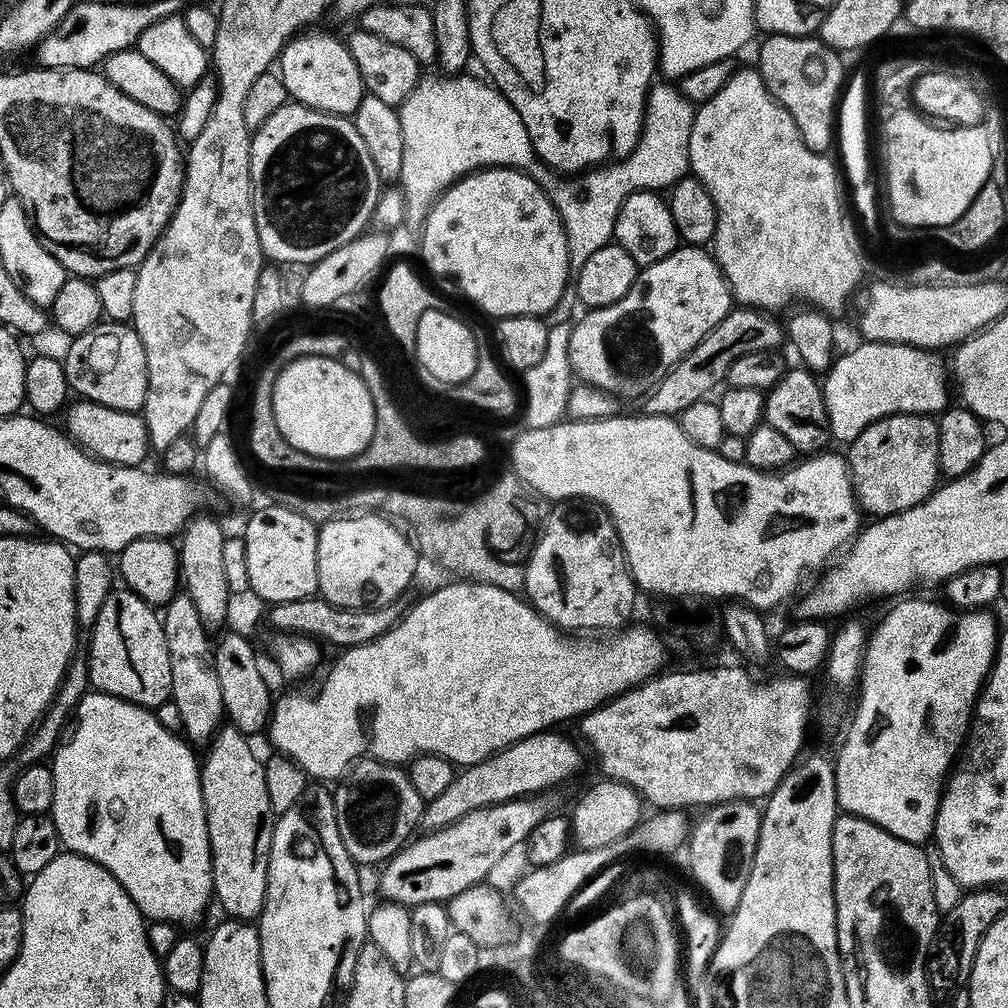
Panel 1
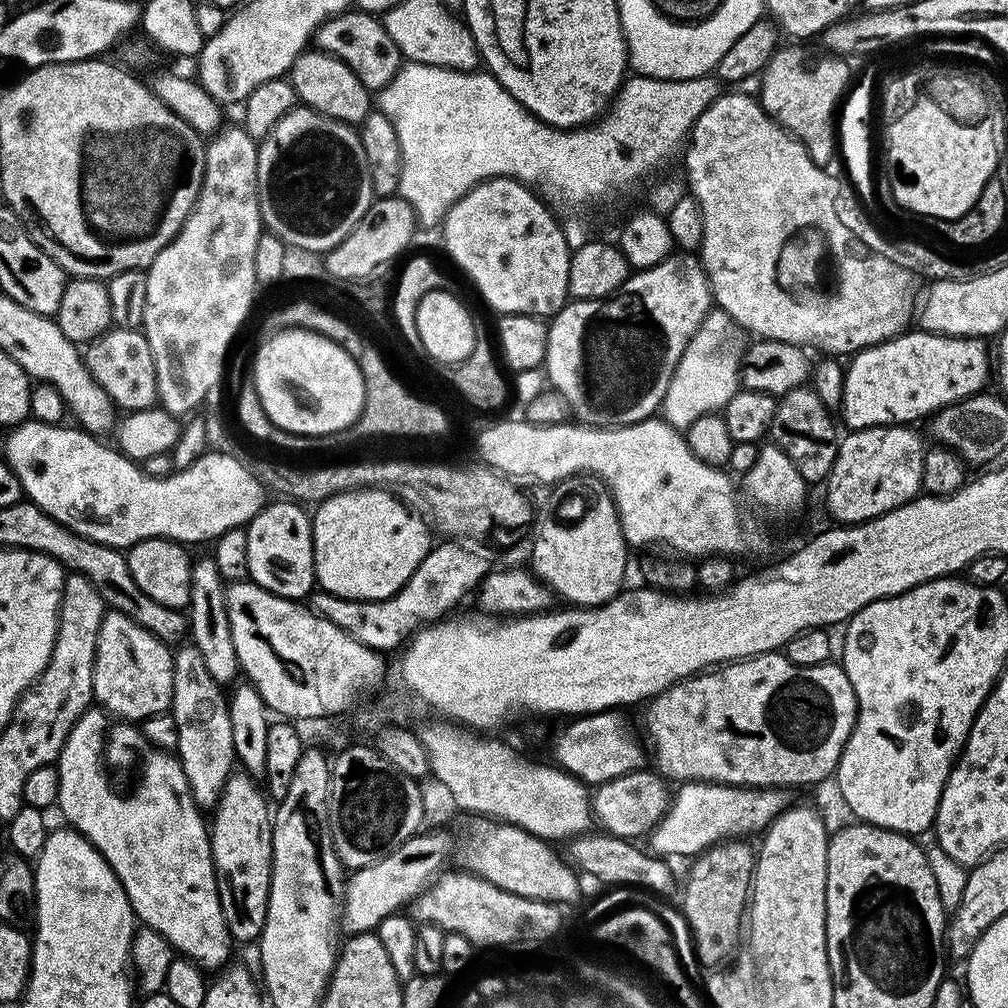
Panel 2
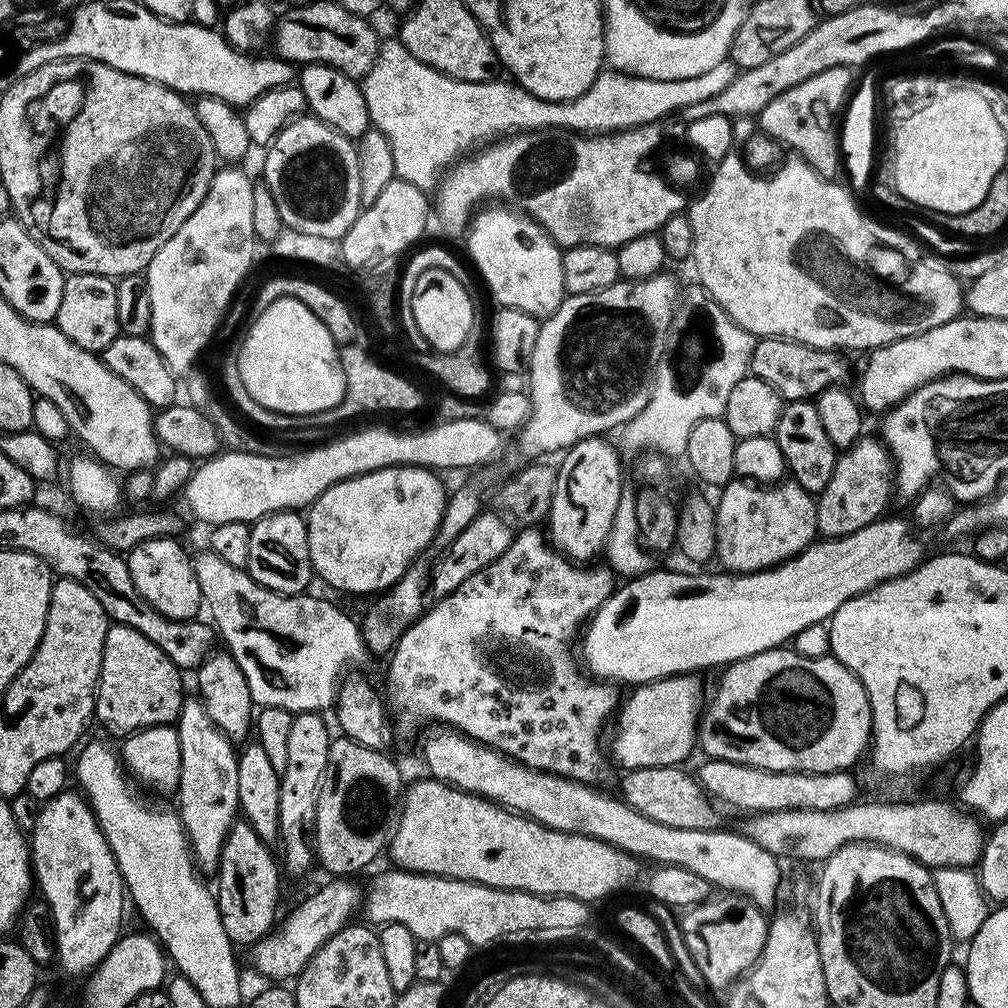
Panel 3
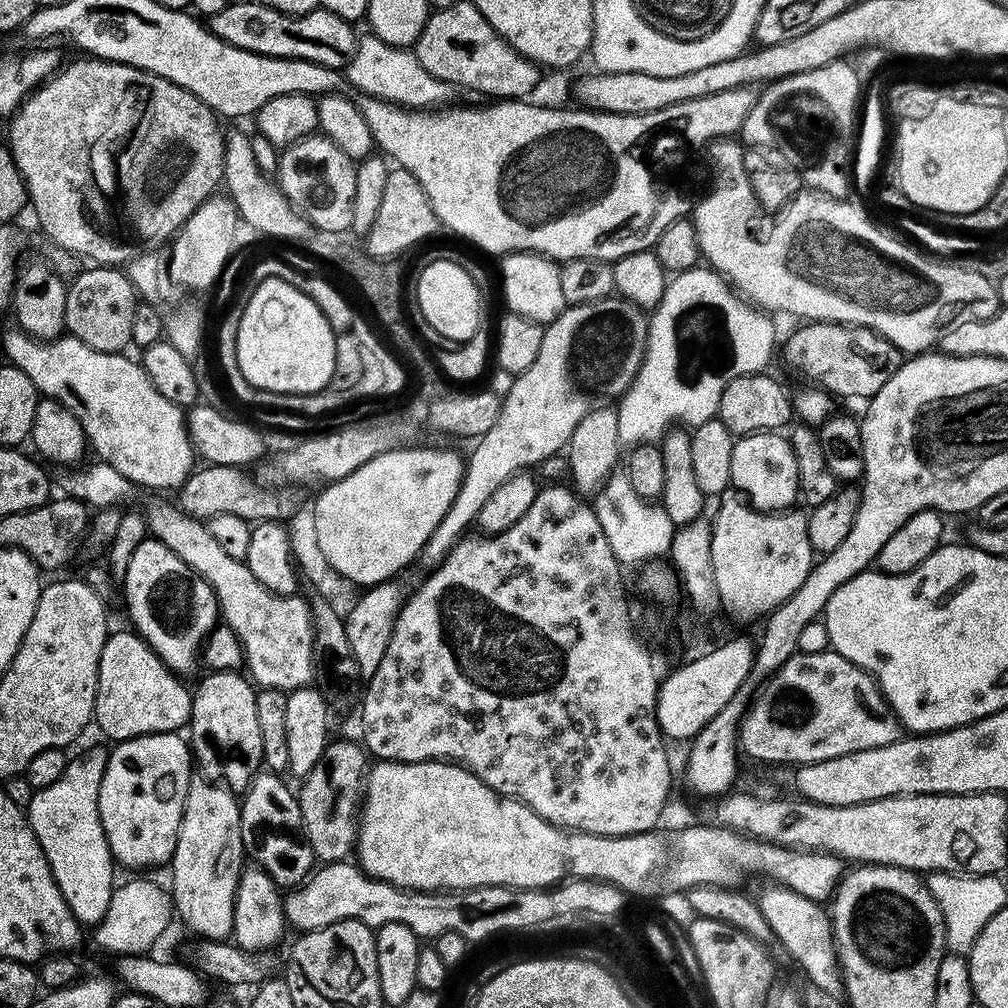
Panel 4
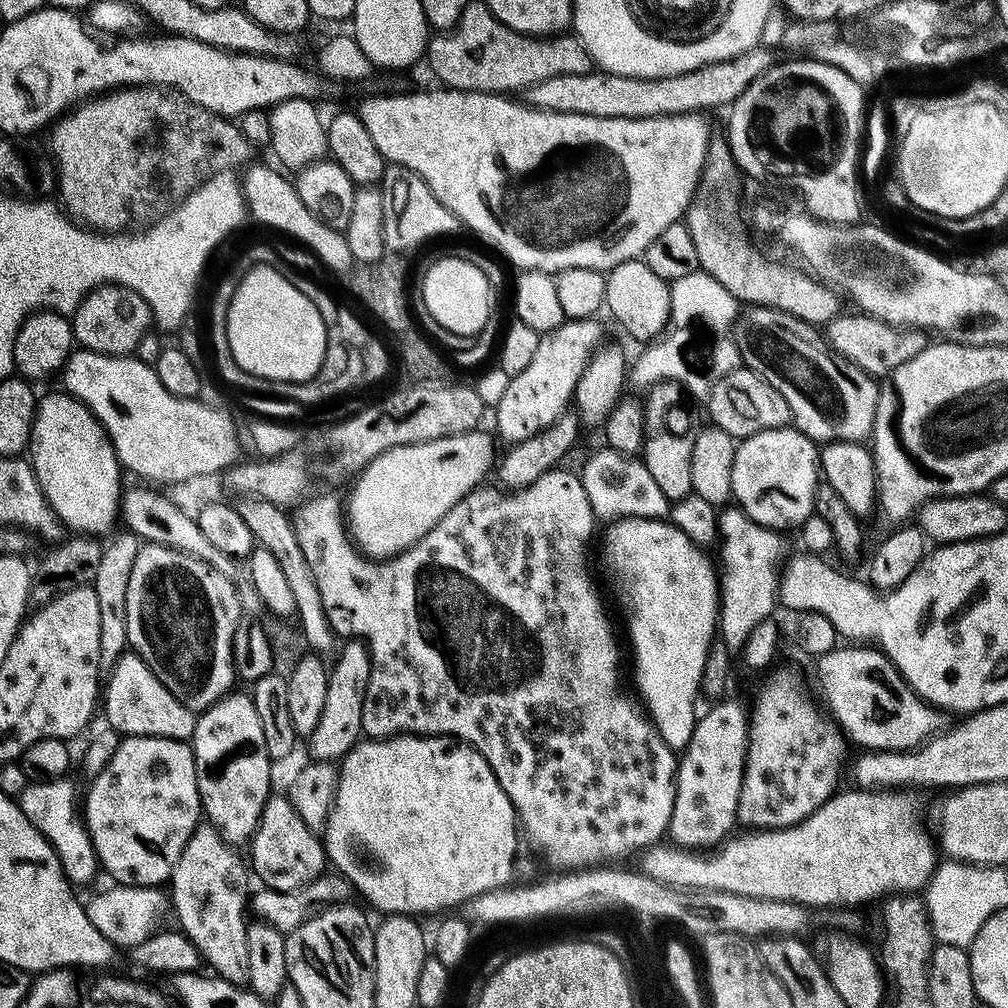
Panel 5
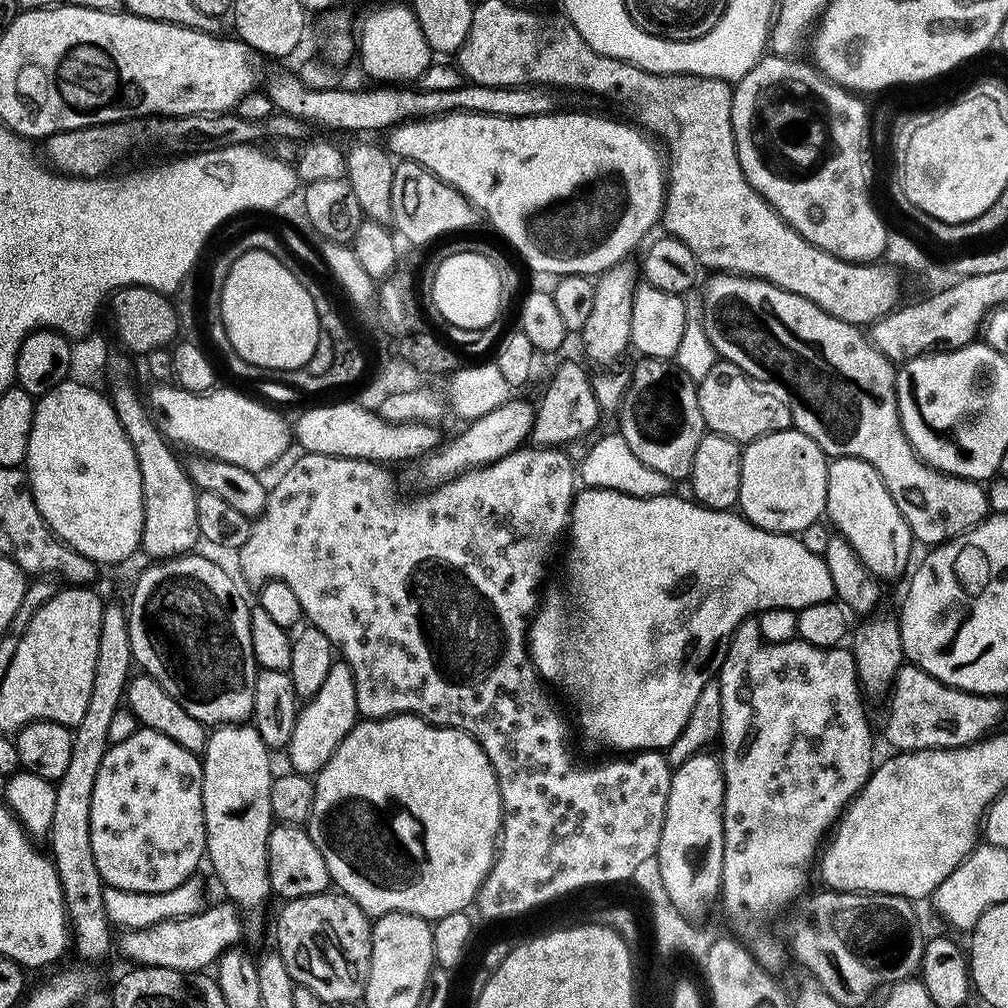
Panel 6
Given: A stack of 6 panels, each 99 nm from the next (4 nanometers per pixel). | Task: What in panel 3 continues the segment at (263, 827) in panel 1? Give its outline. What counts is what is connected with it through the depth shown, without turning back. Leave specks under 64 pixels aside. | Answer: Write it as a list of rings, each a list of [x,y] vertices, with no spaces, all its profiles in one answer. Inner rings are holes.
[[[243,818],[233,824],[222,846],[220,867],[214,876],[214,895],[222,926],[226,926],[226,934],[232,939],[233,945],[256,945],[263,936],[273,931],[277,923],[276,907],[280,904],[282,868],[268,848],[271,848],[269,841],[261,838],[254,826],[250,826]]]

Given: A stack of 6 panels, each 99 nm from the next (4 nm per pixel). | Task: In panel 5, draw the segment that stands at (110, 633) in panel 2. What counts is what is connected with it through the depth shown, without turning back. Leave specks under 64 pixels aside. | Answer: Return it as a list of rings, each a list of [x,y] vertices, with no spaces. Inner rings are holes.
[[[131,650],[124,652],[117,659],[111,671],[107,673],[106,683],[102,688],[102,716],[103,712],[105,718],[108,719],[105,720],[107,727],[119,732],[121,737],[157,736],[185,742],[191,741],[197,717],[197,713],[190,711],[182,702],[178,702],[178,698],[174,698],[174,694],[170,694],[170,690],[166,690],[166,686],[162,686],[162,682],[158,682],[158,678],[150,670],[150,666],[146,666],[144,659]]]

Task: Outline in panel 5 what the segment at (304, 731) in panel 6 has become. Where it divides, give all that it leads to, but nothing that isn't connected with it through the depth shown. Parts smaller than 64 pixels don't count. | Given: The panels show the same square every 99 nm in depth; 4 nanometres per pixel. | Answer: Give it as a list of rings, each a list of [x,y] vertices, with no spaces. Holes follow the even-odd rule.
[[[359,638],[347,641],[344,649],[341,647],[335,653],[336,665],[331,665],[328,673],[328,689],[326,690],[326,706],[322,706],[322,718],[306,737],[306,744],[312,751],[311,759],[336,762],[343,758],[352,747],[361,739],[364,727],[362,726],[362,706],[366,698],[366,686],[370,682],[370,654],[368,645]]]

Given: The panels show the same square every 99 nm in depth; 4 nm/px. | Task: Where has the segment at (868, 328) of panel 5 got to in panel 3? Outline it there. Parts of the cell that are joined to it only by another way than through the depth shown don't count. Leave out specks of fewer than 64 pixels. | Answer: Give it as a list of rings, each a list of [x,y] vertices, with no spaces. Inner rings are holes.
[[[765,336],[755,343],[752,354],[751,375],[762,378],[762,382],[770,382],[774,390],[778,390],[780,399],[812,400],[821,396],[825,390],[845,383],[848,376],[848,364],[839,351],[830,348],[811,348],[799,344],[797,340],[785,340],[782,336]]]

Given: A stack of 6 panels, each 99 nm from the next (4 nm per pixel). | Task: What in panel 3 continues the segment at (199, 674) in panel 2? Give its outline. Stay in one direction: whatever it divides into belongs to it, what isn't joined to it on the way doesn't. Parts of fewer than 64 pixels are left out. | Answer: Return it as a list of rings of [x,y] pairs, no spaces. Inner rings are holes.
[[[199,698],[185,699],[174,727],[182,754],[178,789],[180,820],[184,823],[184,833],[188,835],[188,845],[192,847],[192,859],[197,869],[201,873],[212,874],[220,867],[222,846],[240,812],[238,752],[232,749],[235,748],[233,741],[217,730],[204,701]]]

